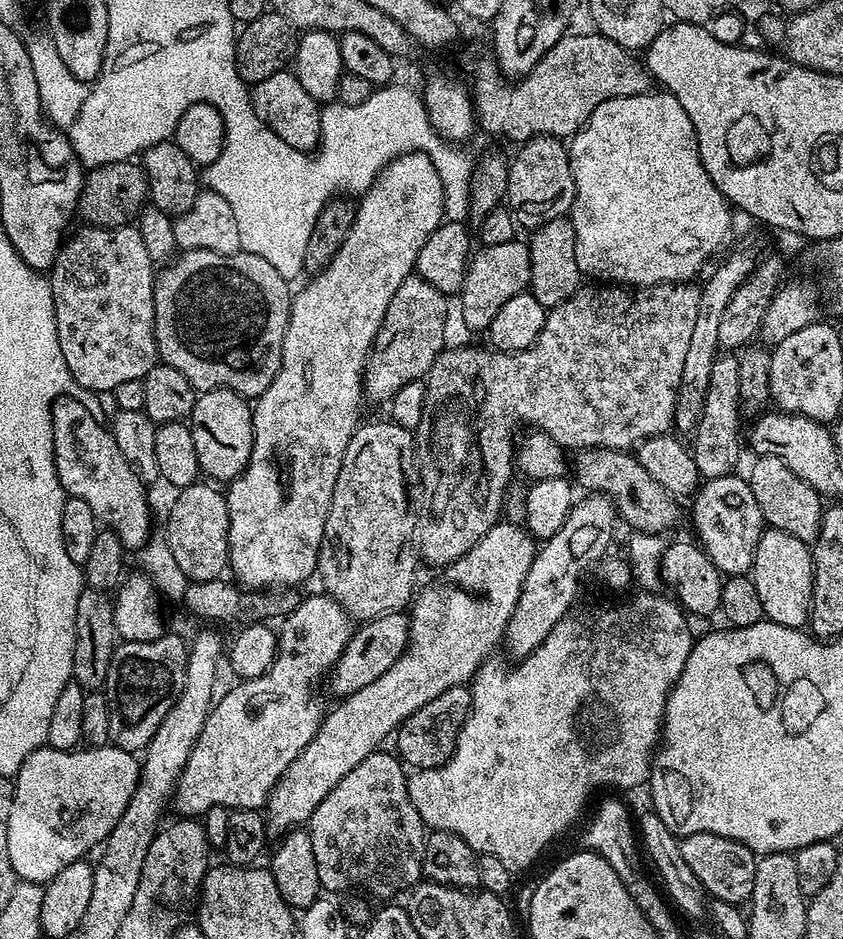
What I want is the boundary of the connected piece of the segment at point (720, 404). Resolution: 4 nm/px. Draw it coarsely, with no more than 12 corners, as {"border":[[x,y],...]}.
{"border":[[717,355],[690,451],[704,480],[740,464],[739,355]]}

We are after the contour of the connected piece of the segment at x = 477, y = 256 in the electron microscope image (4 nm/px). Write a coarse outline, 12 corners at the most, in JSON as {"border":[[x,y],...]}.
{"border":[[520,238],[471,253],[458,293],[468,328],[529,291]]}

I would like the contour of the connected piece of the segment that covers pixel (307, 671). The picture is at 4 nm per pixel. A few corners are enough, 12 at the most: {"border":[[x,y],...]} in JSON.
{"border":[[331,596],[283,617],[213,703],[171,803],[263,809],[326,715],[354,631]]}

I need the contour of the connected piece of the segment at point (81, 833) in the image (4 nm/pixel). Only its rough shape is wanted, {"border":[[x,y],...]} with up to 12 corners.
{"border":[[39,748],[16,771],[8,849],[45,885],[99,849],[141,761]]}

